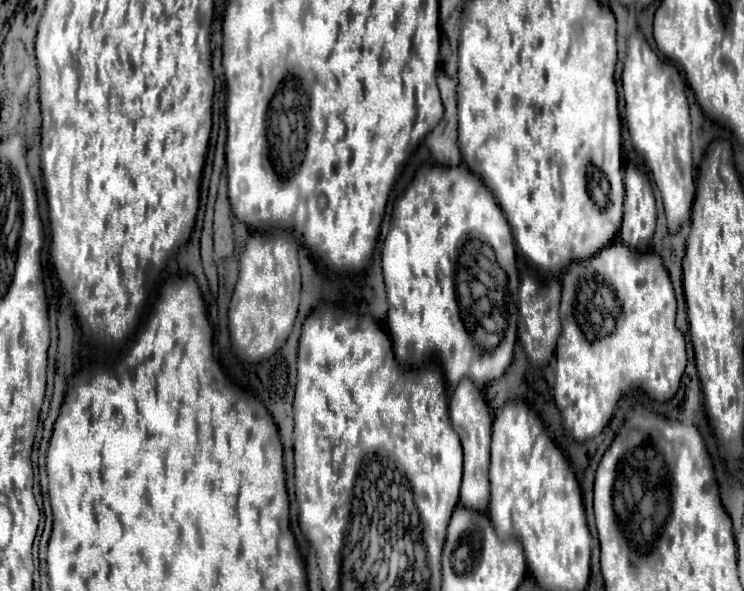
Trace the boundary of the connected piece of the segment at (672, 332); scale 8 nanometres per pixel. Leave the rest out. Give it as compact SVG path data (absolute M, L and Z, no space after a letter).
M616 241L600 249L590 265L596 273L602 275L604 283L614 289L618 301L622 303L622 315L620 315L620 325L616 325L614 317L596 317L596 273L588 269L588 261L584 263L574 261L566 267L562 275L562 305L560 305L562 333L556 345L554 401L556 401L556 407L560 409L564 431L576 441L586 441L596 437L608 425L610 417L614 415L618 399L630 387L642 389L654 401L672 399L680 387L680 379L686 369L686 343L674 323L676 297L674 297L668 269L664 267L662 259L652 251L646 251L646 253L632 251L626 245L620 245Z

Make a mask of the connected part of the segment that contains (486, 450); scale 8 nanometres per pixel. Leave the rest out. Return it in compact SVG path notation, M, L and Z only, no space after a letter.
M462 379L450 397L450 419L452 427L460 437L464 449L464 475L460 487L460 503L468 509L486 511L490 501L490 483L488 483L488 465L490 465L490 431L492 431L492 413L484 399L482 389L472 381Z

